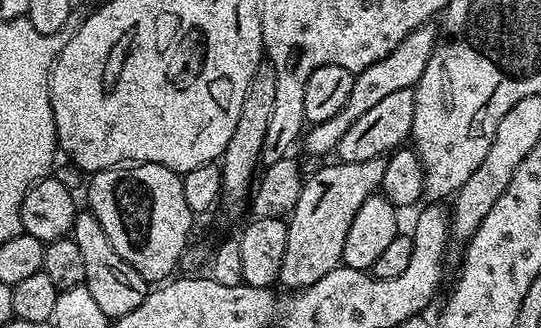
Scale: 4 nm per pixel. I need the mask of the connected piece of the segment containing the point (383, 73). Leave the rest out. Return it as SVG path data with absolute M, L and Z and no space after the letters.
M432 24L420 26L414 32L410 32L410 36L406 36L406 40L402 40L402 44L398 44L398 48L394 48L390 52L390 56L382 56L382 60L370 64L370 68L359 71L354 80L354 88L350 92L350 97L347 98L342 112L330 116L330 120L322 120L307 127L302 138L305 152L331 155L335 151L338 140L342 140L346 128L350 128L350 124L354 124L354 120L358 120L358 116L370 112L370 108L374 108L374 104L378 104L378 100L383 100L385 96L390 96L394 92L412 90L416 81L422 76L422 72L426 72L426 64L436 47L438 30L437 27L436 30L434 27L435 25Z

